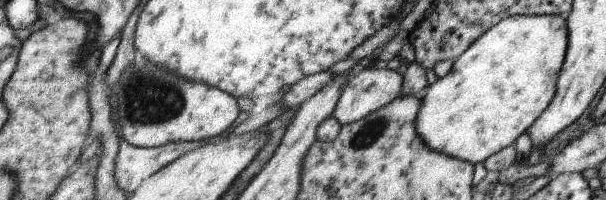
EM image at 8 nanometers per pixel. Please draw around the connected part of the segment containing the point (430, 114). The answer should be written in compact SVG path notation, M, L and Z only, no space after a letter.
M512 16L502 21L499 21L495 26L492 26L486 33L483 33L467 51L465 51L452 65L451 71L443 78L439 78L433 85L429 85L421 96L422 103L417 114L417 121L415 121L415 131L417 135L423 139L423 143L437 153L443 153L447 157L459 159L461 161L469 162L472 164L483 163L492 155L499 153L502 149L514 145L518 137L523 133L527 133L532 123L539 119L539 115L547 109L547 106L555 93L557 93L557 79L562 69L564 58L568 47L568 28L566 20L562 16Z

